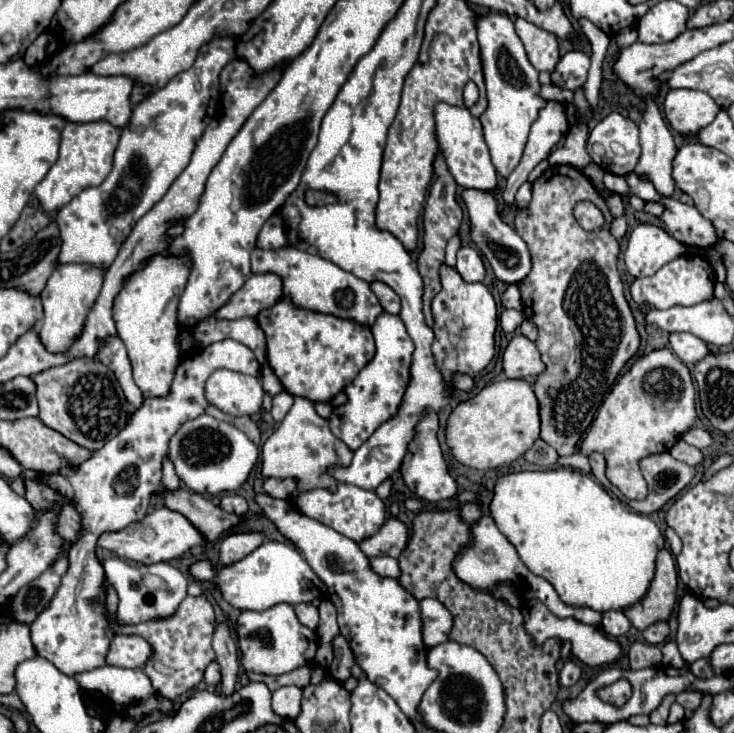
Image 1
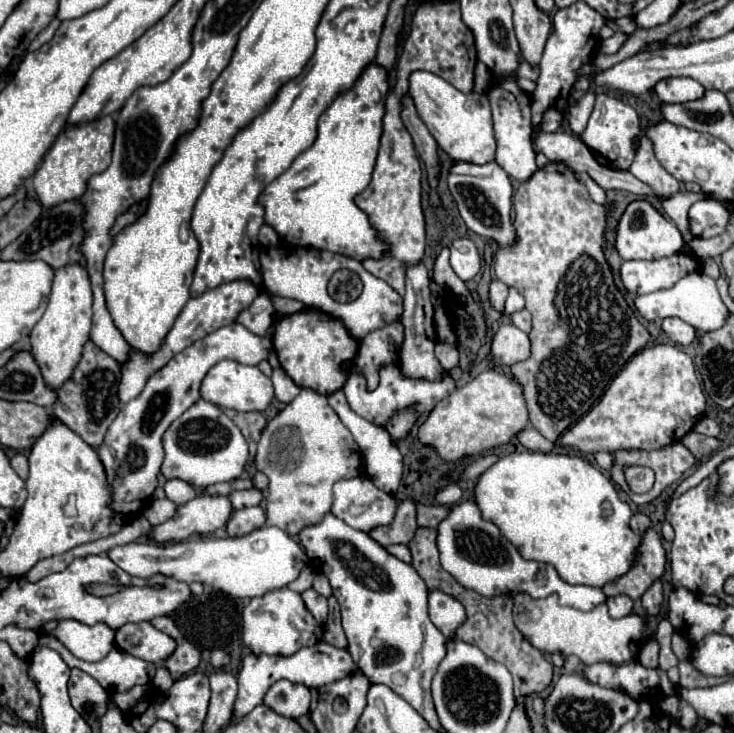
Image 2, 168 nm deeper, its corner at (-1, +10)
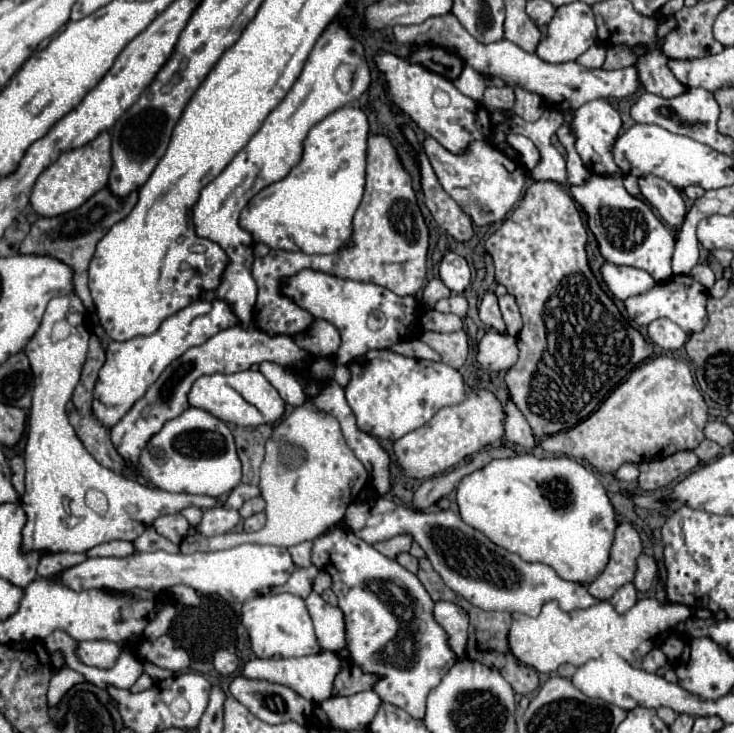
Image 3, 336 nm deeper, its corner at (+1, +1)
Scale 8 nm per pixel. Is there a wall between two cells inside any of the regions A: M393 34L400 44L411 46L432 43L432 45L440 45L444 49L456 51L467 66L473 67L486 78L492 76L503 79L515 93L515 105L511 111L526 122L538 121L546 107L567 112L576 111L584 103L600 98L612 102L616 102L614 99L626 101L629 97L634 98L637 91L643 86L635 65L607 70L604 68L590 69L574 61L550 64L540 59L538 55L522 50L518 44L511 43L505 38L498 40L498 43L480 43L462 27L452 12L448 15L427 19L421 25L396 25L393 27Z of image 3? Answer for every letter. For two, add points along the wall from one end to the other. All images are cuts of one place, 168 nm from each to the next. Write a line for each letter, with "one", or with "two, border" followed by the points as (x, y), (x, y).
A: two, border (513, 88), (516, 85), (520, 85), (524, 89), (536, 93), (542, 99), (545, 107)

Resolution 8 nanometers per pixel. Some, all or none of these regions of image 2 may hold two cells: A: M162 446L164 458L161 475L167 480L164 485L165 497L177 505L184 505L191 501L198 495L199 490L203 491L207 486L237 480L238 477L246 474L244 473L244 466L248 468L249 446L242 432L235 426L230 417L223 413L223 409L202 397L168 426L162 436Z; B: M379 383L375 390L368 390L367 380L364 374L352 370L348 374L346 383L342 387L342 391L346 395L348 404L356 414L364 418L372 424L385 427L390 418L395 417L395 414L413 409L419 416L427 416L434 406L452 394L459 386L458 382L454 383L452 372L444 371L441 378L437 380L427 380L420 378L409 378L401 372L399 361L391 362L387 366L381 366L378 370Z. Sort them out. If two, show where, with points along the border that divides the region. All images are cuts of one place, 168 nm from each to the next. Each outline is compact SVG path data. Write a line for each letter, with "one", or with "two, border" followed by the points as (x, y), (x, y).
A: two, border (167, 480), (182, 479), (198, 490)
B: one

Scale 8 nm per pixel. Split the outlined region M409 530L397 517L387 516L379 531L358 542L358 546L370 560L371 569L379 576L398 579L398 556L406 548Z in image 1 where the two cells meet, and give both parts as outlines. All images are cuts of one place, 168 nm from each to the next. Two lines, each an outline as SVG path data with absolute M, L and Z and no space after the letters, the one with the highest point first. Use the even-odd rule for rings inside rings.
M387 516L379 531L358 542L358 546L369 559L376 556L398 556L406 548L409 530L397 517Z
M376 556L369 560L371 569L379 576L398 579L400 576L400 568L398 558L391 556Z

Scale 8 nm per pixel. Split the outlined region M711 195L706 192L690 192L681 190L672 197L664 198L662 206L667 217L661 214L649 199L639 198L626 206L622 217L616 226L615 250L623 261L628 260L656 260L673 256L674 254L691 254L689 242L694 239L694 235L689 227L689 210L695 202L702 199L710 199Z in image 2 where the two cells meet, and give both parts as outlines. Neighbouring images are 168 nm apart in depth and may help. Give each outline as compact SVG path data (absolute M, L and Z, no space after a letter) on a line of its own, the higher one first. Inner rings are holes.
M681 190L672 195L672 197L664 198L661 202L667 217L674 221L678 230L680 230L680 235L684 240L684 246L681 251L685 255L691 254L689 242L695 238L689 227L689 210L691 210L691 206L695 202L702 199L710 199L710 197L710 194L703 191L695 193Z
M643 198L634 200L626 206L616 226L615 240L613 246L623 261L666 258L681 253L684 246L684 240L674 221L656 210L649 199Z

